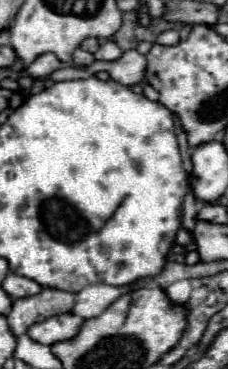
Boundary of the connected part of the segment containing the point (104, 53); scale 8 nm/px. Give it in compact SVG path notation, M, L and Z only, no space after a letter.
M114 41L102 43L100 49L94 53L94 57L102 59L102 61L116 61L116 59L120 59L120 55L122 55L122 49Z

